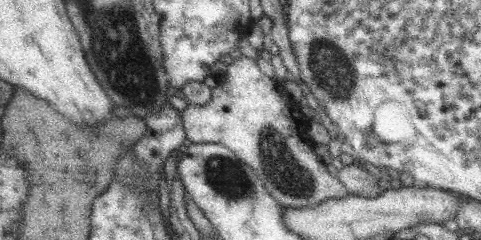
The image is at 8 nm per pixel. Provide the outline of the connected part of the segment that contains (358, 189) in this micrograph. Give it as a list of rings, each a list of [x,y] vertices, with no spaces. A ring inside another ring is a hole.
[[[356,163],[343,165],[342,169],[337,170],[336,177],[350,195],[377,197],[381,193],[376,179]]]

